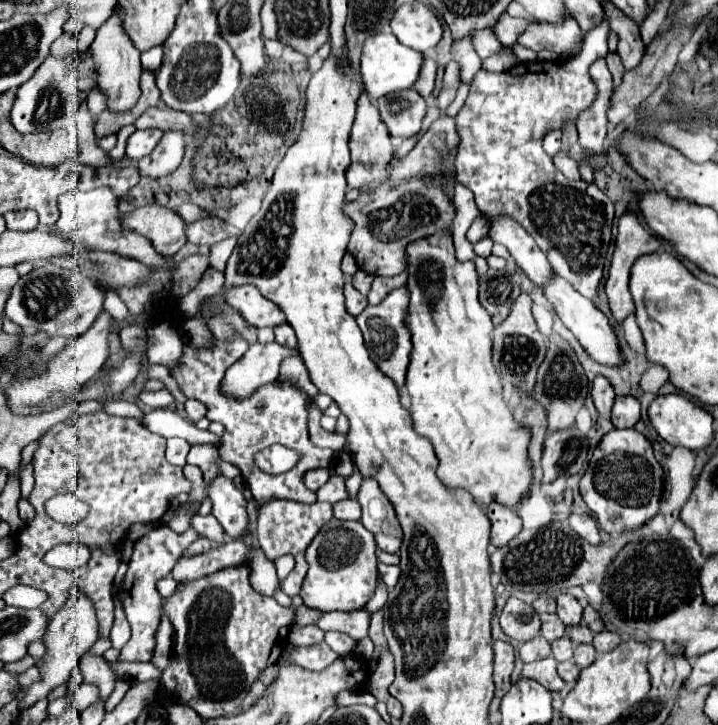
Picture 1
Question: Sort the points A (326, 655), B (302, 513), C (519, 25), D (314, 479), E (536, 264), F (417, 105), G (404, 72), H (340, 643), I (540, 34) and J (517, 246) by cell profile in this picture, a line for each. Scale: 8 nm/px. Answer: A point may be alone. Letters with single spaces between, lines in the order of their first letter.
A
B
C
D
E J
F
G
H
I

